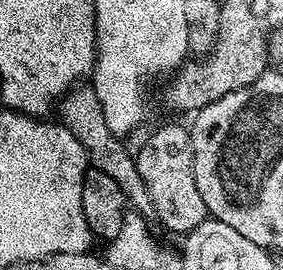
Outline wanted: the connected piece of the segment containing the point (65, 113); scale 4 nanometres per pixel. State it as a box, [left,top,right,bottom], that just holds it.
[58,83,153,219]

